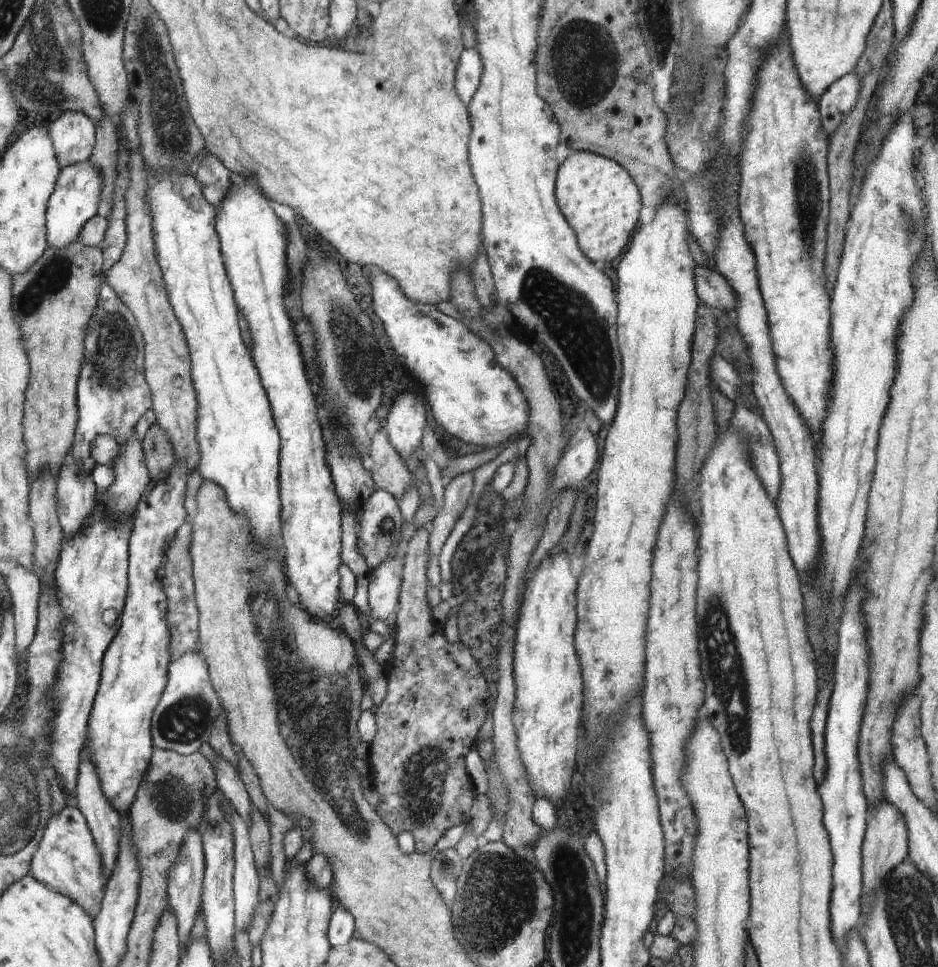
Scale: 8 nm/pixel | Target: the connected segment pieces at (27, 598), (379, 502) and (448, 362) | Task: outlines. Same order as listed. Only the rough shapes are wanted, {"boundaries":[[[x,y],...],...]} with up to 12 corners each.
{"boundaries":[[[16,564],[6,578],[18,663],[37,636],[41,584]],[[375,490],[362,510],[357,546],[368,578],[404,549],[402,500]],[[373,266],[374,311],[446,433],[486,449],[529,404],[492,346]]]}

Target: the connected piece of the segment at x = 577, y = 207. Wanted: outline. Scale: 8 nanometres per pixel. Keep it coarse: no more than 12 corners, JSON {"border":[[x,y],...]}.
{"border":[[576,151],[557,198],[593,263],[622,256],[641,190],[628,169]]}

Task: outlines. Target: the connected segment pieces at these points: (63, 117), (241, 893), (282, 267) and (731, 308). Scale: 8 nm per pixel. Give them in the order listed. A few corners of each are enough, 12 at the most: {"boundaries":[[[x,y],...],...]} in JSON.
{"boundaries":[[[64,111],[48,130],[61,168],[90,159],[91,116]],[[223,793],[234,834],[236,931],[248,931],[258,904],[258,866],[249,824]],[[254,182],[216,210],[280,448],[284,570],[336,622],[340,498],[286,310],[284,224]],[[696,268],[698,293],[712,310],[736,310],[728,280],[714,269]]]}

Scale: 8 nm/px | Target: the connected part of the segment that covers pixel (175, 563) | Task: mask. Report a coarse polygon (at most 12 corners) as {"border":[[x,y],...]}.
{"border":[[192,543],[166,548],[168,624],[174,658],[199,654]]}

